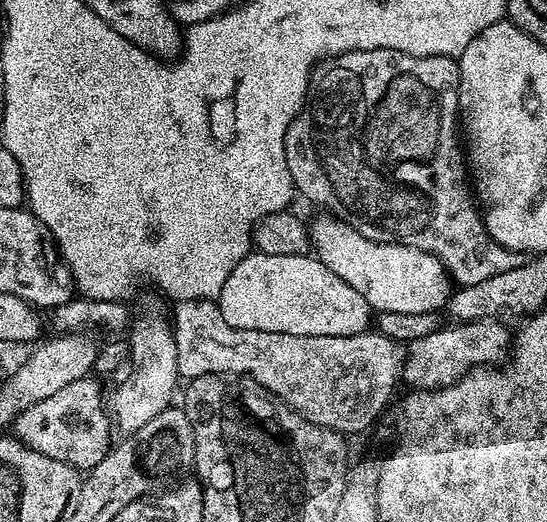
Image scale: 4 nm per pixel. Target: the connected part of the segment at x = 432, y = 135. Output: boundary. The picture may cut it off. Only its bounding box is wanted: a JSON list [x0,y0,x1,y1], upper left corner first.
[285,50,527,286]

